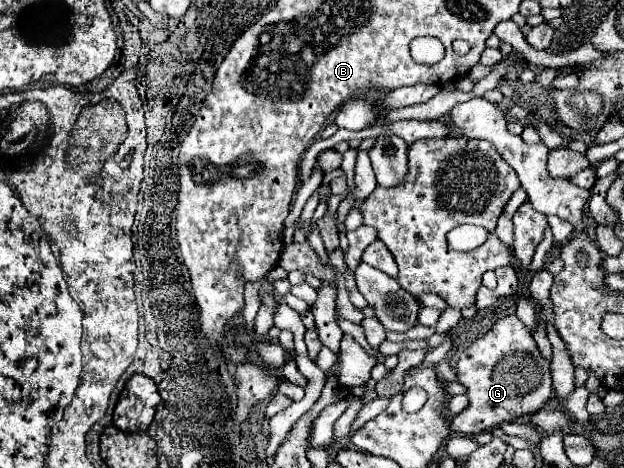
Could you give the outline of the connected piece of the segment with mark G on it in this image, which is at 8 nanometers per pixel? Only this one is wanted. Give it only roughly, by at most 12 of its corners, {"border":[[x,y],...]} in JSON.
{"border":[[516,315],[462,351],[476,437],[544,409],[550,361]]}

